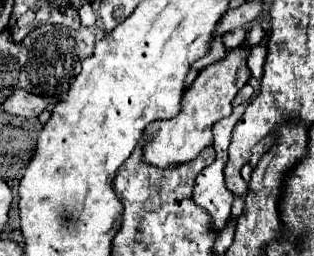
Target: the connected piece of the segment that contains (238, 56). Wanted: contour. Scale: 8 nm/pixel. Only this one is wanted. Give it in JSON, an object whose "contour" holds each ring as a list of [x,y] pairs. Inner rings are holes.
{"contour":[[[232,49],[224,59],[206,67],[192,87],[182,97],[180,113],[168,121],[154,121],[146,127],[146,143],[144,143],[144,163],[156,165],[158,169],[178,167],[182,163],[190,163],[200,155],[200,151],[214,143],[212,125],[218,119],[224,119],[232,111],[232,101],[242,85],[248,83],[250,71],[246,67],[246,49]]]}

